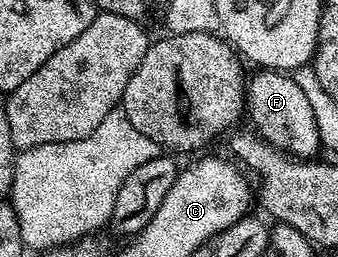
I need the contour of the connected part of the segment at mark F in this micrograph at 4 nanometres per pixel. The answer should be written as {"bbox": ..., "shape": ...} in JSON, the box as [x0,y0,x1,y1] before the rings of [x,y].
{"bbox":[246,68,322,158],"shape":[[[261,68],[255,72],[257,73],[252,73],[246,81],[246,109],[248,117],[251,116],[257,123],[258,133],[274,146],[283,148],[289,143],[292,153],[307,158],[314,157],[314,153],[320,151],[322,143],[315,124],[315,114],[303,88],[300,88],[292,75],[284,71]]]}

